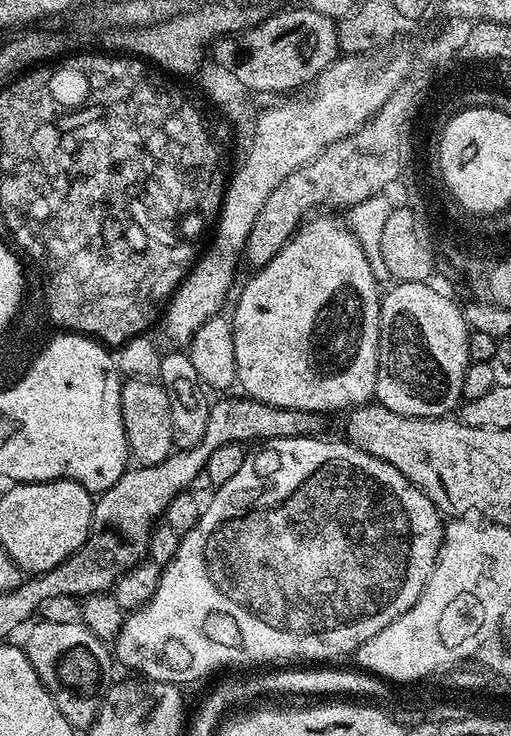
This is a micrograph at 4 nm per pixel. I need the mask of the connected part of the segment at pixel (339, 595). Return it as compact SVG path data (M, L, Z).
M319 435L311 436L291 436L290 438L278 438L277 440L267 441L256 453L249 455L244 461L242 470L238 470L238 474L234 474L234 478L230 478L230 482L219 485L215 489L216 497L209 504L203 505L200 521L194 526L194 530L183 533L180 545L178 546L178 554L172 560L169 560L166 567L160 574L160 585L154 594L154 598L144 607L136 609L125 619L122 630L117 634L114 641L114 656L117 661L120 660L128 668L133 668L141 677L157 682L176 684L179 686L187 686L195 680L200 680L203 676L208 676L211 672L216 672L219 668L224 668L227 664L260 664L256 666L268 666L271 660L288 660L284 662L332 662L335 656L344 656L355 653L357 648L362 646L362 642L366 642L370 638L374 638L374 634L384 632L390 626L390 622L394 622L402 614L406 614L410 610L410 606L414 606L414 602L424 592L424 587L428 581L428 575L432 573L432 568L436 565L436 561L440 554L440 546L444 539L444 524L442 523L442 513L430 502L430 498L426 498L426 494L422 494L422 490L414 487L408 479L398 470L394 470L394 466L390 466L390 462L382 462L378 458L374 458L370 453L364 452L361 448L354 447L353 444L340 440L320 440Z

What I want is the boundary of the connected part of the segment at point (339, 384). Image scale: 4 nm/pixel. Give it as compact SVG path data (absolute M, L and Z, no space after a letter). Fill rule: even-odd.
M316 214L305 219L295 236L280 247L280 253L275 256L265 268L257 268L251 274L248 285L240 292L236 300L236 309L230 312L230 323L234 334L234 358L236 359L236 378L239 387L244 387L245 397L269 404L275 408L289 408L303 412L329 414L339 408L351 410L363 406L376 395L376 367L378 366L378 338L380 337L380 301L381 289L376 289L374 266L366 258L358 238L343 219L336 214Z

